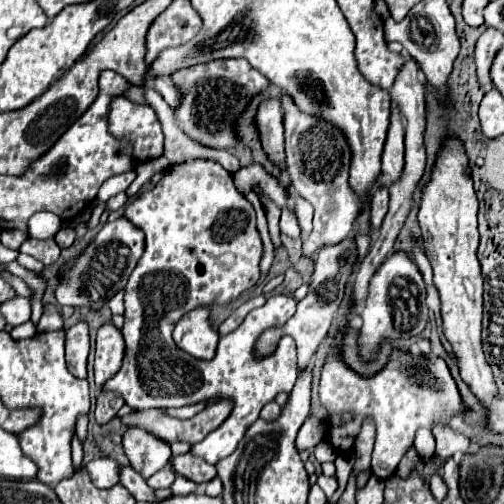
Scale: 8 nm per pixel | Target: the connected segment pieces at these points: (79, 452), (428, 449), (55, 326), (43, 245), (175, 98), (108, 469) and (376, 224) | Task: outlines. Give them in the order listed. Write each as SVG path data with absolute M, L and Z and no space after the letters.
M76 433L74 434L72 438L72 461L73 466L76 471L79 471L79 469L82 468L82 460L83 460L83 446L80 443Z
M417 429L417 435L415 435L415 449L419 455L423 455L425 459L429 459L435 451L435 437L429 429Z
M47 305L43 309L43 317L37 325L37 331L45 333L45 331L61 331L61 329L63 329L63 317L57 313L57 309L53 305Z
M29 237L29 239L25 239L25 243L23 243L23 253L33 255L35 259L43 261L45 265L51 265L53 261L57 261L61 249L59 249L59 245L55 243L53 237L43 239L43 241L39 241L39 239L31 239L31 237Z
M159 77L157 81L153 79L153 89L161 93L161 97L167 101L167 105L175 111L177 103L181 103L181 95L177 95L177 85L169 77Z
M93 459L91 463L85 465L85 469L89 471L93 483L99 489L109 489L109 487L119 483L121 467L119 467L119 463L115 459Z
M379 189L373 199L371 199L371 209L369 209L369 223L373 227L373 233L379 231L381 223L383 223L383 217L387 213L387 207L389 207L389 193Z

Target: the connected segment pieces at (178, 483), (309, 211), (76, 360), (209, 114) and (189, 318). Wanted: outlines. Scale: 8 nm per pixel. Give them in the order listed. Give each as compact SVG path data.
M177 475L175 481L171 486L172 493L174 495L188 495L196 489L197 484L189 481L181 475Z
M293 197L295 199L295 213L299 219L299 227L301 233L311 233L311 219L313 219L313 205L301 197Z
M79 321L65 331L65 359L69 371L77 379L87 377L87 355L89 355L89 335L87 323Z
M217 59L203 65L195 65L171 75L171 79L183 91L183 105L175 111L181 129L197 143L215 149L227 149L235 145L233 119L245 109L249 99L267 87L267 79L253 69L245 59Z
M201 305L189 313L185 313L175 329L175 343L197 359L213 359L219 343L219 333L209 321L209 307Z

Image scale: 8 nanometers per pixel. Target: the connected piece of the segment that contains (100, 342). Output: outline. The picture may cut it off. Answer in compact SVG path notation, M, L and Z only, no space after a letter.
M105 323L97 331L97 349L95 349L95 385L101 389L111 375L121 369L123 361L123 335L113 323Z

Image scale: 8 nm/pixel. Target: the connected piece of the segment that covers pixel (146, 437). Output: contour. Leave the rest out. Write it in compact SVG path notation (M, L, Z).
M127 427L123 433L123 447L131 467L145 479L163 469L171 457L169 443L149 435L149 431L141 431L139 427Z

